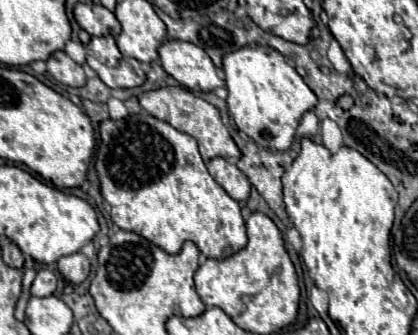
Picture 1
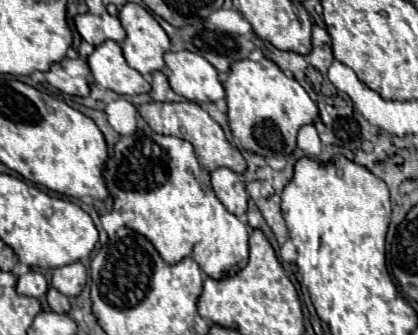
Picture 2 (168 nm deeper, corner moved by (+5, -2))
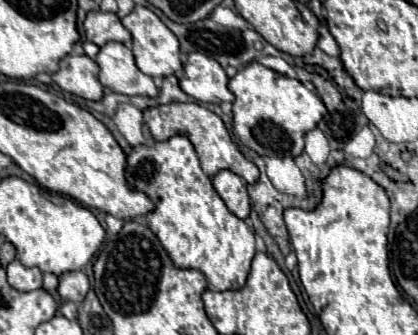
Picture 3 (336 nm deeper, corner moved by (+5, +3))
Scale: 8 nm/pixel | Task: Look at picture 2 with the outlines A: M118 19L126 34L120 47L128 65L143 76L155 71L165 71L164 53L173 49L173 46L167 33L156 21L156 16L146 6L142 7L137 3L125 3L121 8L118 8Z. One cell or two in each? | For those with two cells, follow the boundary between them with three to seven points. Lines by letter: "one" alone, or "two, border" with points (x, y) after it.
A: one

